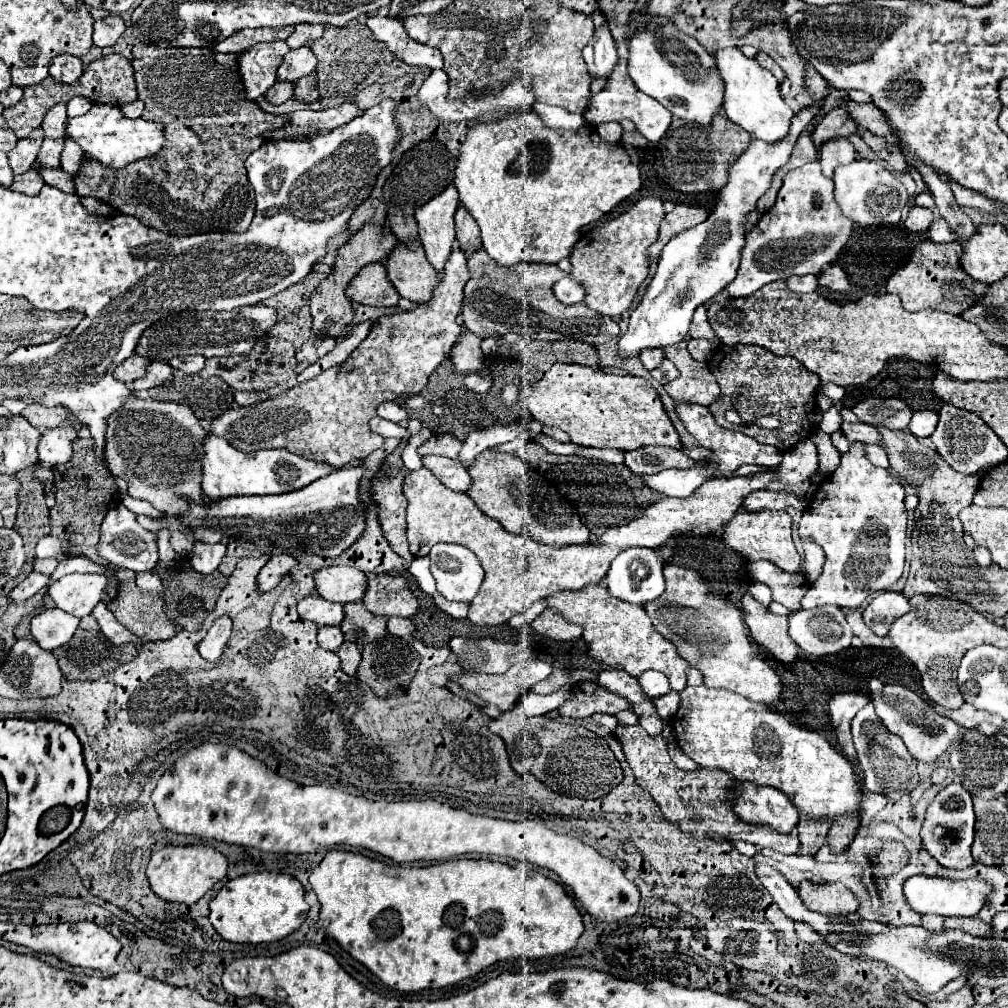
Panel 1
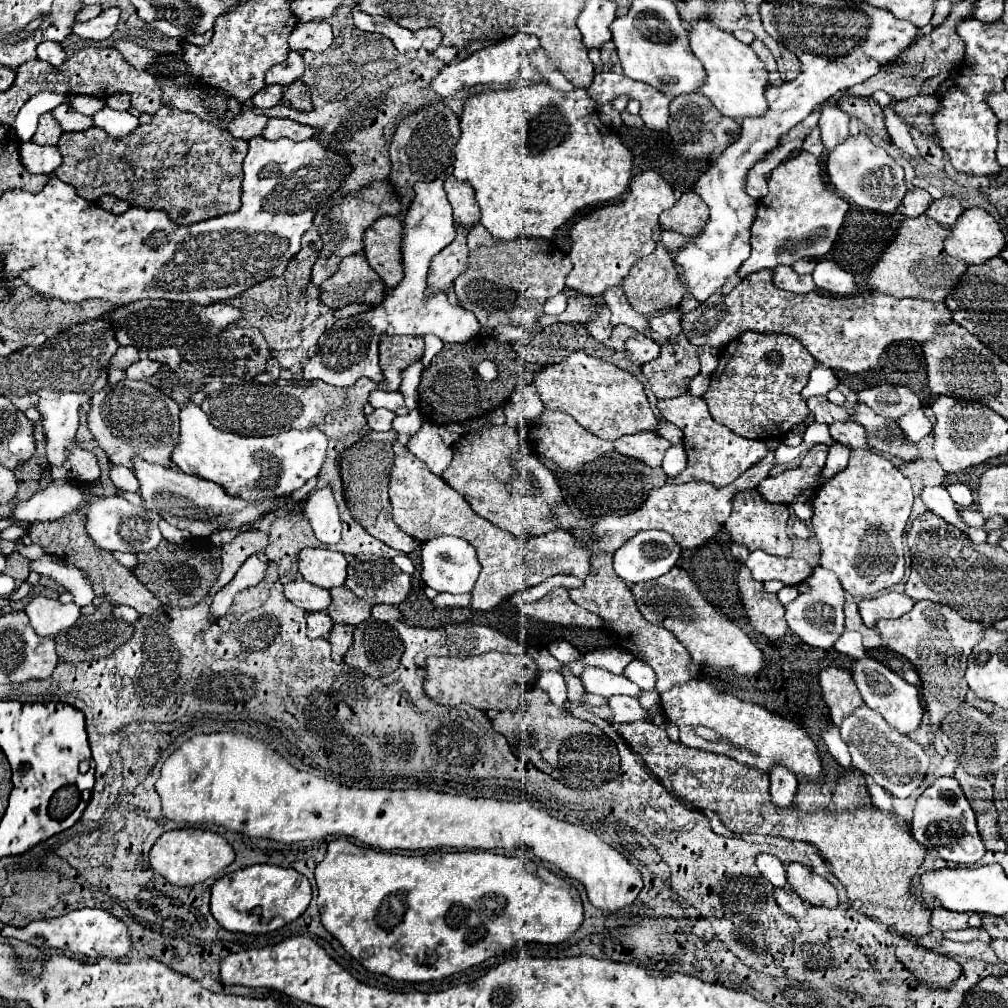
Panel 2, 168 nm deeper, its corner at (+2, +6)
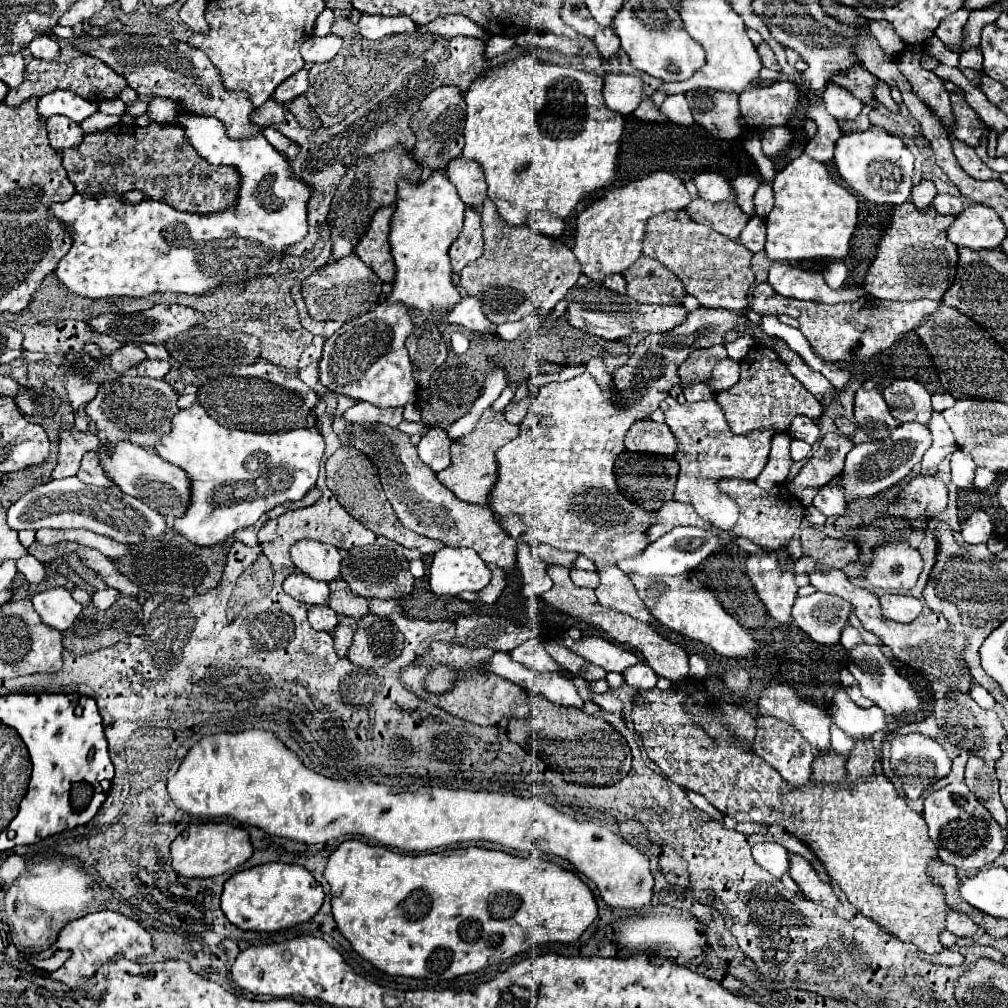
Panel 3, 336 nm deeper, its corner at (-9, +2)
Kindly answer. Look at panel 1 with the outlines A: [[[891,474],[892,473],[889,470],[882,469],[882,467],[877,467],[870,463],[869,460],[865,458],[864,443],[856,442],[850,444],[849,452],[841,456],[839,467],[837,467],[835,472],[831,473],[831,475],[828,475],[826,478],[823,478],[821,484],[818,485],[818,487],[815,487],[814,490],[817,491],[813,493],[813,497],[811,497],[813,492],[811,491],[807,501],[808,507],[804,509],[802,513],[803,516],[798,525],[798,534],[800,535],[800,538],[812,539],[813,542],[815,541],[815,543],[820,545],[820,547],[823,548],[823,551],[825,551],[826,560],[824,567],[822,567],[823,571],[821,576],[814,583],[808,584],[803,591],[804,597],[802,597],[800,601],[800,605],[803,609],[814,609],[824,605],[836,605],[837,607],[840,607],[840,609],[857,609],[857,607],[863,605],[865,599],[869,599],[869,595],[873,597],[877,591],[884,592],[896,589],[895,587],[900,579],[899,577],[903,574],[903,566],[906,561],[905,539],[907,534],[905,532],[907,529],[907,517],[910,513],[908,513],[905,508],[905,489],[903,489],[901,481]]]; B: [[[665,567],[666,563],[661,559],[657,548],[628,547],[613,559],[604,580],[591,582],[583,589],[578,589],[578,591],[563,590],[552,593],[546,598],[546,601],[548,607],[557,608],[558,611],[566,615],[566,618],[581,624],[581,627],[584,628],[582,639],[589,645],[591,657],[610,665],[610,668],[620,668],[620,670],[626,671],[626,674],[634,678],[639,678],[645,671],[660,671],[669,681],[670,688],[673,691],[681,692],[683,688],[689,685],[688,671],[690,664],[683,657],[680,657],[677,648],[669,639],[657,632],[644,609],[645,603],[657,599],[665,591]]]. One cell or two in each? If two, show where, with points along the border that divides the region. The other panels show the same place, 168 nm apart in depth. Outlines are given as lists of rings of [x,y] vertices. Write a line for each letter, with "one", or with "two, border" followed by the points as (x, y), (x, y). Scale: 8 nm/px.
A: one
B: two, border (604, 579), (608, 590), (614, 596), (643, 606)

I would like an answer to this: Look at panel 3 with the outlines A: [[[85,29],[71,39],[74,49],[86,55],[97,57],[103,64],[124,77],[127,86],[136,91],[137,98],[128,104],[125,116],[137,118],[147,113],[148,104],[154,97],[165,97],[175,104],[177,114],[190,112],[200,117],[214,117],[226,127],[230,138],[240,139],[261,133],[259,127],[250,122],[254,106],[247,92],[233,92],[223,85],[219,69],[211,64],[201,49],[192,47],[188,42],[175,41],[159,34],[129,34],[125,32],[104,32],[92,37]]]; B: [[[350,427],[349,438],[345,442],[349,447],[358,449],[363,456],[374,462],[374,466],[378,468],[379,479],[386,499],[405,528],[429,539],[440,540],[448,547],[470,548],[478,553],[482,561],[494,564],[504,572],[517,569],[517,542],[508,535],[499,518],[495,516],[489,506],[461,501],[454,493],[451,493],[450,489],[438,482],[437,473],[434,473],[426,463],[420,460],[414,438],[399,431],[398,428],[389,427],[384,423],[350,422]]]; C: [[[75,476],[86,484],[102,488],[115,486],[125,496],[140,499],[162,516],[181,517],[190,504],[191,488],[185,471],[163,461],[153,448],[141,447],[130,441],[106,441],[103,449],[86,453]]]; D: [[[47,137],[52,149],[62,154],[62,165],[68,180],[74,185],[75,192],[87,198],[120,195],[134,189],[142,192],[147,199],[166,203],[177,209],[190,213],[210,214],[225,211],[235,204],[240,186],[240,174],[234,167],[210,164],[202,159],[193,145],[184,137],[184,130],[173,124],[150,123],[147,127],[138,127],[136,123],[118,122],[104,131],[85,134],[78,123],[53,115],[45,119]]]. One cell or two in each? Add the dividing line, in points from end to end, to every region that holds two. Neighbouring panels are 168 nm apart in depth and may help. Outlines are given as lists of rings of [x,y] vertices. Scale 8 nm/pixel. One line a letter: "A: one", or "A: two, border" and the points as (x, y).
A: one
B: one
C: two, border (96, 451), (103, 473), (114, 485)
D: two, border (85, 134), (77, 145), (60, 151)

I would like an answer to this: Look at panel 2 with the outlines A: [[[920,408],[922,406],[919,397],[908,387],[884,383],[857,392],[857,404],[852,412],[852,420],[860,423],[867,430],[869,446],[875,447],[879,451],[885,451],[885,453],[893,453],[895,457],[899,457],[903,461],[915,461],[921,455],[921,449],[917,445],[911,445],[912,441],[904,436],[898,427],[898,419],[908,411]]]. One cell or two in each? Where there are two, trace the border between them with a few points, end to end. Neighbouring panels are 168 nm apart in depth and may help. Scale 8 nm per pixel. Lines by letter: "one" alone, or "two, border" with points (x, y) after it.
A: two, border (857, 402), (862, 402), (879, 414), (897, 421)

